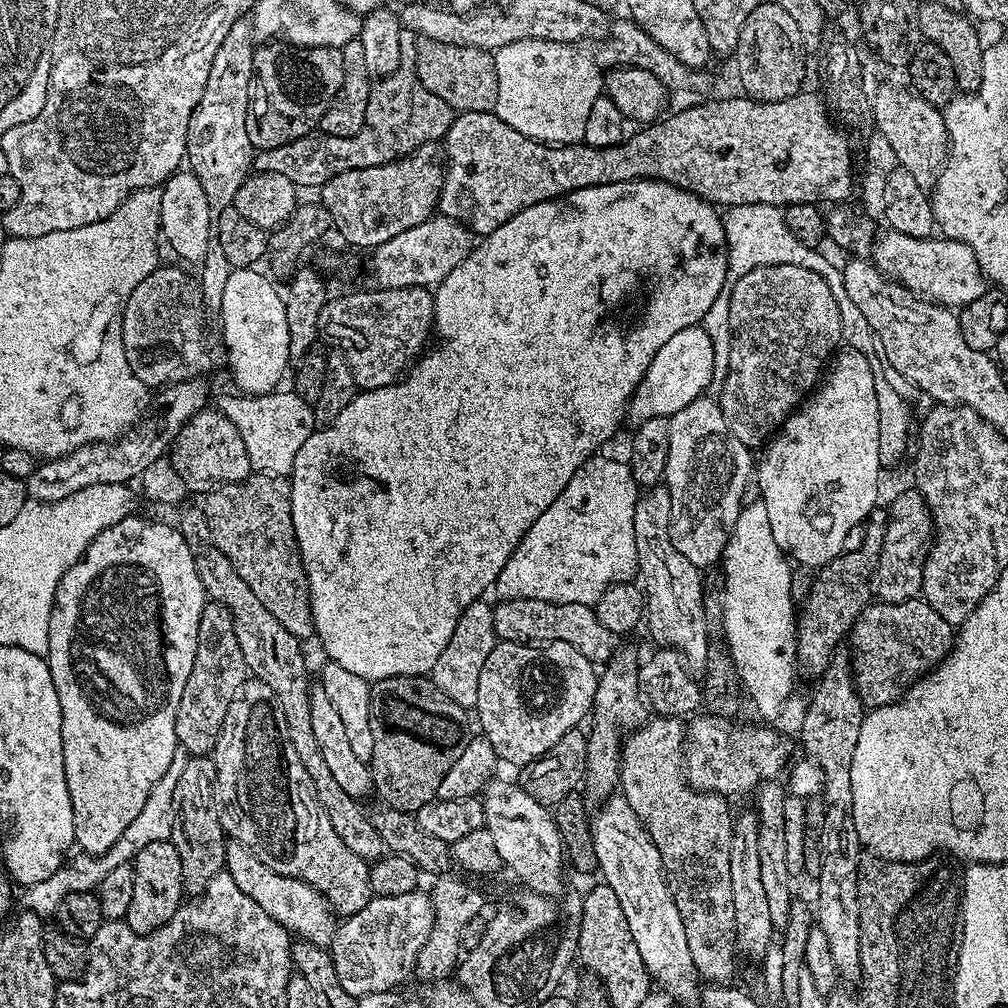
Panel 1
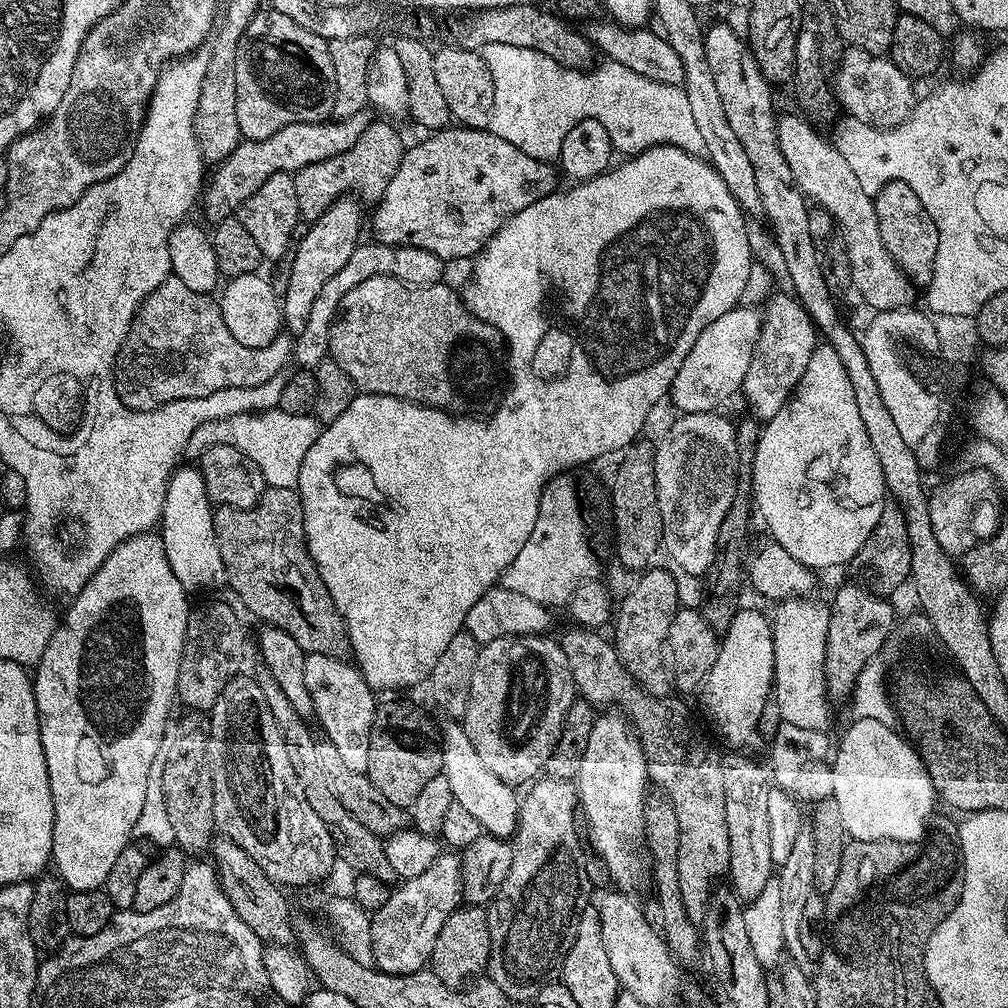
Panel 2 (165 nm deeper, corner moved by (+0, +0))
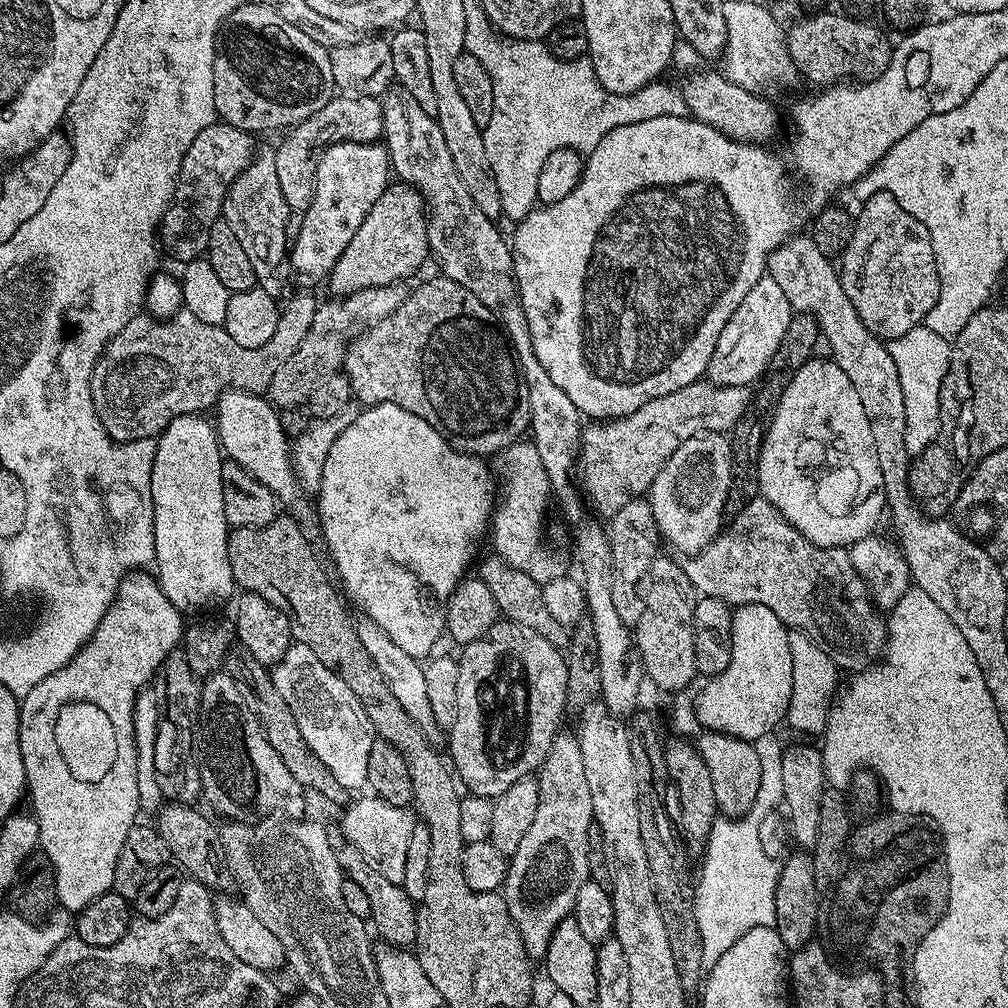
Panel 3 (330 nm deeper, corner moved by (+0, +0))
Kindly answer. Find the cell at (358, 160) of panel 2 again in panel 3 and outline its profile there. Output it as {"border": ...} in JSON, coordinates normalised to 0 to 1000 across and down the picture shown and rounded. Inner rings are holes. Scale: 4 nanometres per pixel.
{"border":[[[333,93],[330,94],[329,99],[327,101],[323,101],[323,105],[319,105],[319,109],[315,109],[315,113],[312,113],[308,117],[304,117],[298,123],[291,123],[289,127],[285,128],[283,137],[279,143],[275,142],[273,144],[274,148],[274,156],[272,157],[272,166],[276,169],[276,182],[278,187],[280,188],[280,196],[284,196],[284,200],[286,201],[287,207],[291,211],[300,212],[303,208],[308,204],[308,200],[310,199],[310,189],[312,188],[312,185],[313,184],[313,160],[315,158],[315,152],[322,145],[327,143],[337,143],[339,141],[351,141],[352,143],[368,143],[370,141],[376,140],[381,133],[381,105],[380,102],[372,95],[350,95],[348,93]]]}

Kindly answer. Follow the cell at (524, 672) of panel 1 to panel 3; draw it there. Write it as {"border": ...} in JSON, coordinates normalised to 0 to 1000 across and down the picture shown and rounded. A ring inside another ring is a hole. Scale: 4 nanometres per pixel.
{"border":[[[501,614],[476,635],[459,640],[457,647],[460,648],[454,651],[454,712],[450,712],[450,720],[443,727],[444,744],[448,748],[446,758],[455,777],[467,789],[491,792],[498,784],[506,784],[514,772],[529,769],[539,762],[552,727],[557,725],[556,713],[563,702],[560,647],[542,637],[538,629],[530,629],[526,621]]]}

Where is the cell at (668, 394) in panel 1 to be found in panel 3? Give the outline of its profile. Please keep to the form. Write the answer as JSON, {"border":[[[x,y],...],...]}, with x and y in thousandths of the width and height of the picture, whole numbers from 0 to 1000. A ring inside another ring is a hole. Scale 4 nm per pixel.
{"border":[[[759,272],[748,288],[736,296],[736,304],[724,312],[724,319],[716,323],[716,331],[712,331],[712,343],[702,360],[701,376],[716,383],[740,385],[749,382],[757,374],[764,355],[774,344],[787,313],[784,300],[780,300],[780,292],[776,292],[772,280]]]}

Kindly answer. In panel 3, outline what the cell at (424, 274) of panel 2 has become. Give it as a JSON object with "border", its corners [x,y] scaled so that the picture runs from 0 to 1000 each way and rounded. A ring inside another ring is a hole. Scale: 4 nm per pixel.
{"border":[[[400,281],[381,282],[377,286],[364,286],[358,290],[348,290],[346,294],[328,296],[316,303],[312,312],[312,319],[308,319],[308,327],[304,335],[296,342],[296,347],[272,371],[272,379],[268,379],[264,390],[265,396],[275,406],[297,405],[305,402],[308,391],[325,373],[332,373],[341,364],[341,352],[351,334],[362,325],[374,321],[379,315],[391,312],[395,304],[404,296],[406,287]]]}

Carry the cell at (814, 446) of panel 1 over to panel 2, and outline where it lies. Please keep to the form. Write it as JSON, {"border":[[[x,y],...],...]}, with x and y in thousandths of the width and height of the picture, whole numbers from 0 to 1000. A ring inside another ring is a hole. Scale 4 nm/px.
{"border":[[[820,339],[811,340],[804,360],[786,389],[786,394],[754,427],[747,458],[746,491],[748,504],[758,515],[767,537],[792,558],[807,565],[844,561],[855,546],[855,538],[863,534],[863,526],[875,514],[879,485],[871,450],[863,442],[863,434],[855,423],[847,386],[835,355]]]}

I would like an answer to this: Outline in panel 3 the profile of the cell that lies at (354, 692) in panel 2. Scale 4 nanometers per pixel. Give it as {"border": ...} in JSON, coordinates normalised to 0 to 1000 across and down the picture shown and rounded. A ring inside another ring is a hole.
{"border":[[[291,637],[282,652],[269,660],[268,666],[272,685],[276,685],[276,688],[280,688],[280,693],[284,695],[284,700],[288,700],[288,708],[292,708],[292,716],[296,724],[304,740],[308,740],[308,744],[315,752],[315,756],[319,756],[319,760],[323,760],[323,764],[331,768],[331,772],[342,784],[357,781],[360,783],[365,776],[365,757],[369,737],[375,731],[369,722],[367,712],[363,712],[363,704],[359,696],[351,692],[351,685],[347,685],[347,681],[343,681],[343,677],[339,677],[339,673],[335,673],[333,667],[328,667],[317,656],[315,649],[312,649],[312,645],[308,645],[308,641],[303,639]]]}

